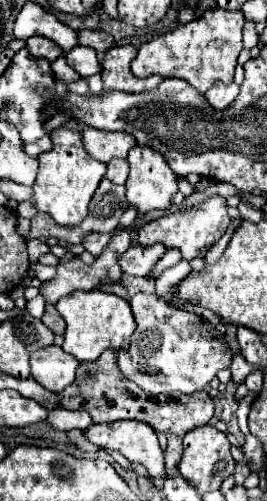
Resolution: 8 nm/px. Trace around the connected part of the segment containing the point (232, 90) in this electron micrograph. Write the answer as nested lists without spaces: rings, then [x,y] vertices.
[[[217,81],[217,85],[213,85],[213,87],[205,93],[207,101],[209,101],[211,107],[215,107],[215,109],[225,109],[225,107],[229,107],[229,105],[235,101],[237,95],[239,95],[239,85],[237,85],[235,81],[233,81],[231,85],[225,85],[225,83]]]

